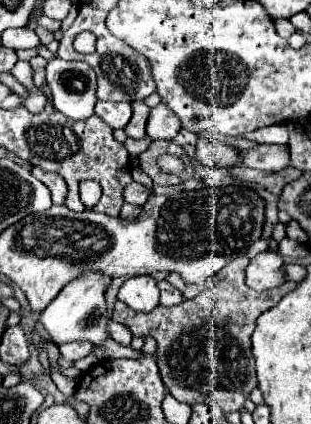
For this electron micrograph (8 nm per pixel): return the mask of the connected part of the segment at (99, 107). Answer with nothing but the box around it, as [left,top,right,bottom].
[95,102,131,128]

